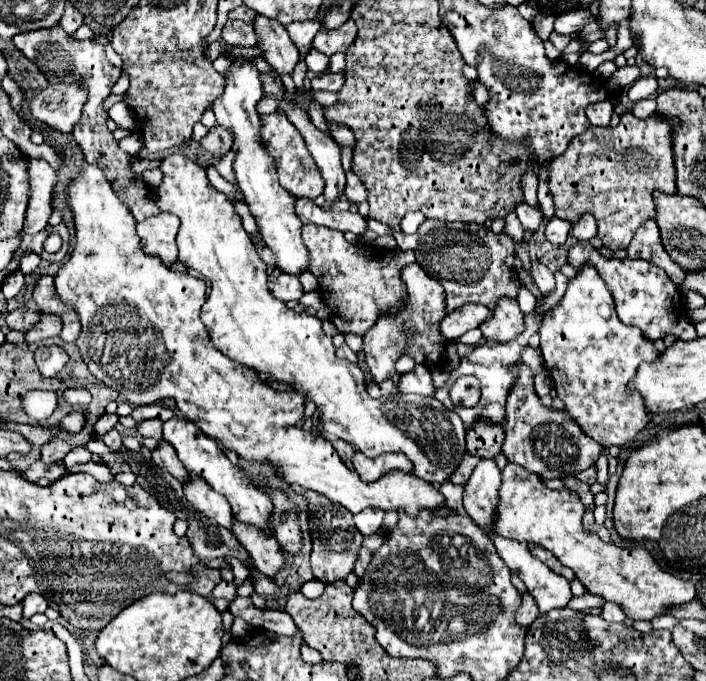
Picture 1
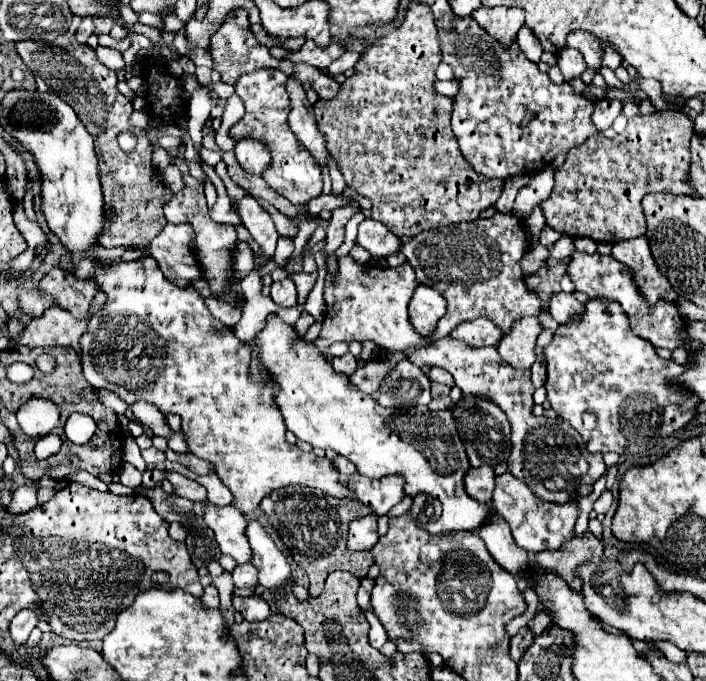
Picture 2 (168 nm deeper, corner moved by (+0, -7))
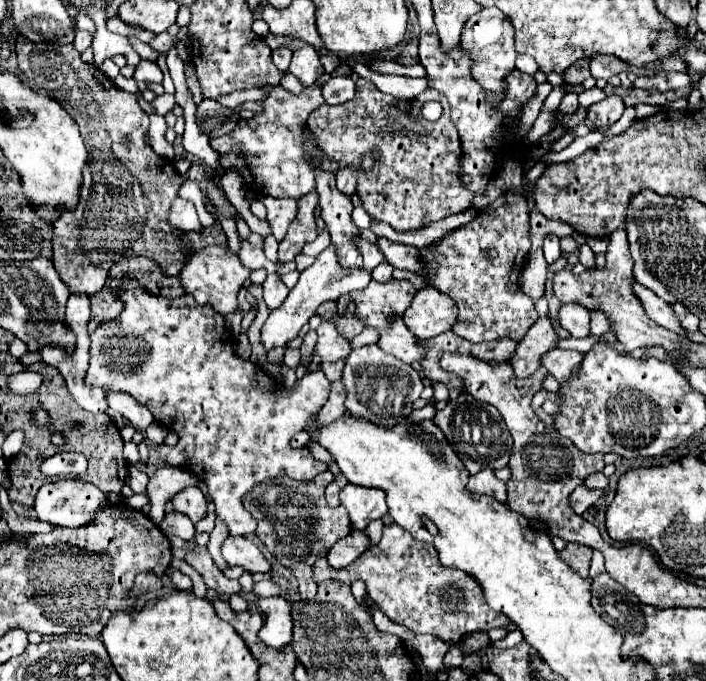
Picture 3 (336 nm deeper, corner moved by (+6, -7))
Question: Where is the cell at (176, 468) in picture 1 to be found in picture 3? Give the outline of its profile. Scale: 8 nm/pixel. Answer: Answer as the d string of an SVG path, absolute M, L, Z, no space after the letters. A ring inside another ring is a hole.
M190 485L190 487L182 489L182 491L178 491L178 493L174 495L172 503L174 503L176 511L188 515L194 523L198 523L198 521L206 515L204 495L202 495L202 491L200 491L198 487L194 487L194 485Z

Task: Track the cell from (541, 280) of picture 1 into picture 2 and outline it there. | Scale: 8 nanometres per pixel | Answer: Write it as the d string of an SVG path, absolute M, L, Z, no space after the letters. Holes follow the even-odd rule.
M556 293L550 299L550 315L558 321L558 323L570 323L576 315L584 313L584 305L572 295L572 293Z

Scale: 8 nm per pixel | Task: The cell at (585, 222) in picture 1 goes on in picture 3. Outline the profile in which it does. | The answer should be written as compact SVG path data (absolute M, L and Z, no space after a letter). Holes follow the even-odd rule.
M584 243L584 245L580 247L578 259L580 259L580 263L582 263L586 269L592 269L592 267L594 267L594 253L592 253L592 249L588 247L588 243Z

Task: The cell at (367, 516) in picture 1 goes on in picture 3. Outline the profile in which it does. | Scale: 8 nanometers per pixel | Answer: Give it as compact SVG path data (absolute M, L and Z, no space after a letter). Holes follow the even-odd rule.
M350 531L350 535L342 537L334 547L328 551L326 559L334 569L348 567L356 557L360 557L370 547L370 539L364 531Z

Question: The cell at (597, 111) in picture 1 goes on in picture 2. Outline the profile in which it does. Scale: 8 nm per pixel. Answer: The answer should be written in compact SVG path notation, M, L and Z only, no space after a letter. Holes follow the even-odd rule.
M602 99L602 101L596 101L592 121L594 121L594 125L598 129L608 129L608 127L612 127L614 119L620 113L622 113L622 101L618 101L618 99Z

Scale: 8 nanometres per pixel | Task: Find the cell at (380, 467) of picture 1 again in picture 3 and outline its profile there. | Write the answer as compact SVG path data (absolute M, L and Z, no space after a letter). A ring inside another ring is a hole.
M348 483L340 493L340 503L348 509L354 529L366 529L374 519L380 519L388 513L386 495L382 489L366 489L354 483Z

